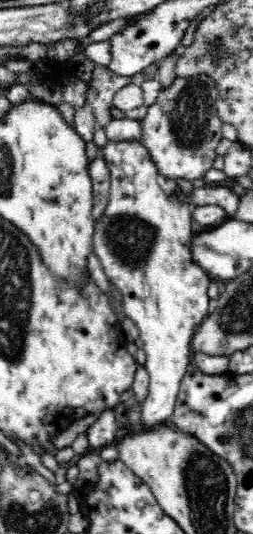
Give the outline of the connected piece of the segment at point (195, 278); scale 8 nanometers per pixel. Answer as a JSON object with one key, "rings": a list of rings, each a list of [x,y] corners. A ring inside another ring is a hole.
{"rings":[[[107,141],[106,145],[100,149],[99,152],[102,158],[106,160],[106,166],[110,170],[110,194],[106,207],[102,215],[95,220],[94,235],[93,235],[93,252],[100,260],[107,279],[116,287],[122,294],[122,307],[126,318],[131,319],[138,328],[139,337],[144,342],[143,349],[146,353],[145,368],[149,373],[149,391],[146,400],[142,403],[142,417],[140,417],[139,427],[144,428],[156,428],[157,426],[164,426],[171,420],[173,410],[175,409],[177,395],[179,393],[179,385],[182,378],[185,376],[188,364],[192,361],[192,353],[190,351],[190,343],[193,339],[195,331],[198,329],[202,320],[209,314],[211,308],[213,308],[213,301],[208,296],[208,285],[213,280],[202,268],[198,267],[197,263],[192,258],[192,250],[190,250],[190,239],[192,239],[193,232],[190,230],[192,227],[192,207],[182,200],[175,199],[173,192],[177,189],[175,181],[172,181],[168,177],[164,177],[161,173],[158,173],[156,164],[151,160],[150,154],[146,149],[146,146],[139,141]]]}

